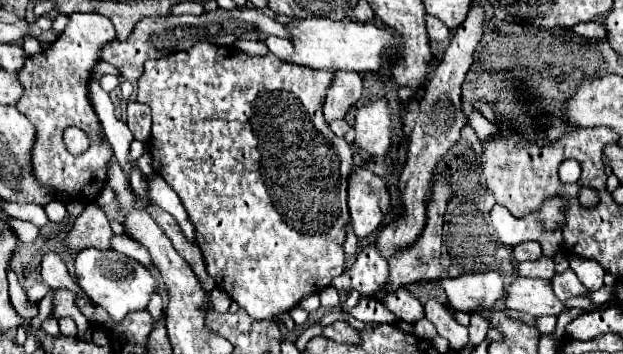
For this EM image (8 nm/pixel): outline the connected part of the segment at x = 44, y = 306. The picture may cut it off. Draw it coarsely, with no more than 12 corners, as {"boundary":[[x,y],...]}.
{"boundary":[[51,289],[38,304],[39,314],[33,322],[41,326],[51,313],[52,299],[56,290]]}

